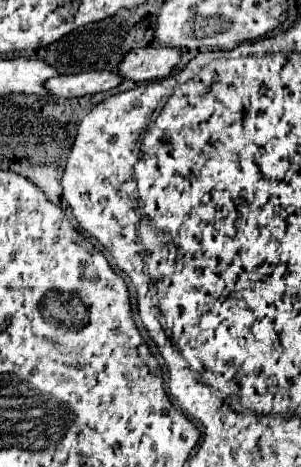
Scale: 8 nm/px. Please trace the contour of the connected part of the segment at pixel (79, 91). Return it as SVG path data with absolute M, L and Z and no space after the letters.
M86 71L80 75L62 75L46 81L46 89L52 97L82 97L90 93L102 93L118 87L122 77L114 71Z

